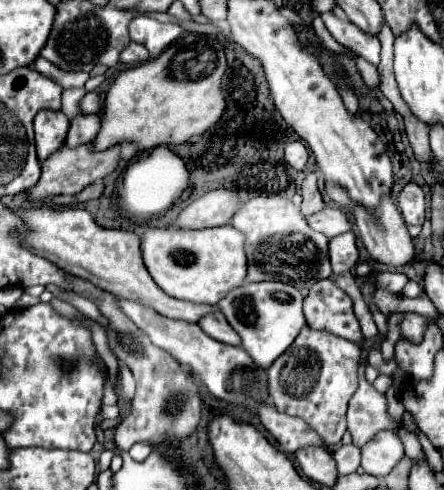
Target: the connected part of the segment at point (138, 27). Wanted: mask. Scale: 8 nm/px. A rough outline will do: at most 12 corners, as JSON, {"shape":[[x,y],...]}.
{"shape":[[139,16],[129,24],[133,42],[155,58],[183,34],[171,22]]}

